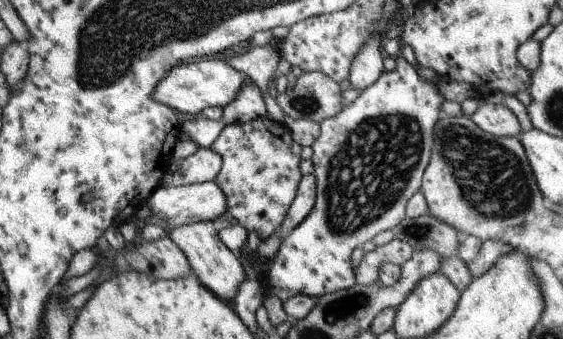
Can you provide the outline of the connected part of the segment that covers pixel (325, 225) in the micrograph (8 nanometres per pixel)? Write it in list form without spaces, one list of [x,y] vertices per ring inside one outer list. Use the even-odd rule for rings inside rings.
[[[398,54],[394,57],[396,66],[390,72],[383,71],[383,73],[370,85],[367,86],[356,99],[349,105],[341,108],[339,113],[334,116],[325,118],[320,121],[320,134],[312,143],[312,155],[309,161],[313,164],[314,170],[312,174],[315,176],[315,199],[313,207],[309,215],[296,225],[282,240],[273,258],[264,262],[264,275],[260,279],[263,296],[273,295],[281,302],[288,300],[290,297],[297,294],[306,295],[310,298],[318,298],[322,295],[336,292],[342,289],[347,289],[356,283],[355,275],[353,274],[354,267],[349,262],[349,255],[355,247],[360,247],[365,241],[371,238],[380,231],[387,231],[395,227],[404,217],[404,207],[407,200],[420,189],[420,181],[425,167],[428,166],[428,161],[431,155],[431,146],[433,141],[433,126],[434,123],[441,117],[442,113],[439,110],[441,103],[445,101],[443,95],[437,90],[437,83],[431,81],[424,81],[419,77],[415,67],[412,67],[405,59]]]

